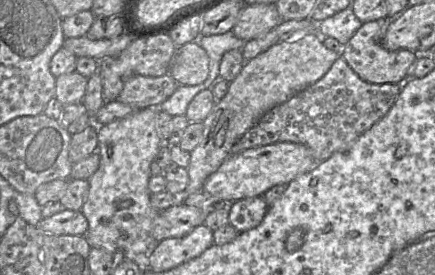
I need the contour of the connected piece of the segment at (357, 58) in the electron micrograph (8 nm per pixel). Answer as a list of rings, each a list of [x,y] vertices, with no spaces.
[[[390,18],[365,22],[353,37],[345,44],[342,56],[352,70],[364,81],[374,84],[396,83],[402,85],[409,79],[409,70],[419,54],[407,49],[390,51],[383,47],[384,38]]]

